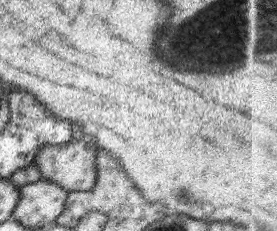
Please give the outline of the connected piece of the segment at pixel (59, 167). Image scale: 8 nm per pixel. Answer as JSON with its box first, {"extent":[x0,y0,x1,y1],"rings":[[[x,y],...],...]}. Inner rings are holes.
{"extent":[33,133,98,191],"rings":[[[88,133],[80,140],[72,140],[63,145],[44,145],[36,153],[33,163],[40,171],[41,178],[58,186],[72,191],[91,191],[96,184],[97,170],[95,165],[95,154],[98,146],[95,138]]]}

